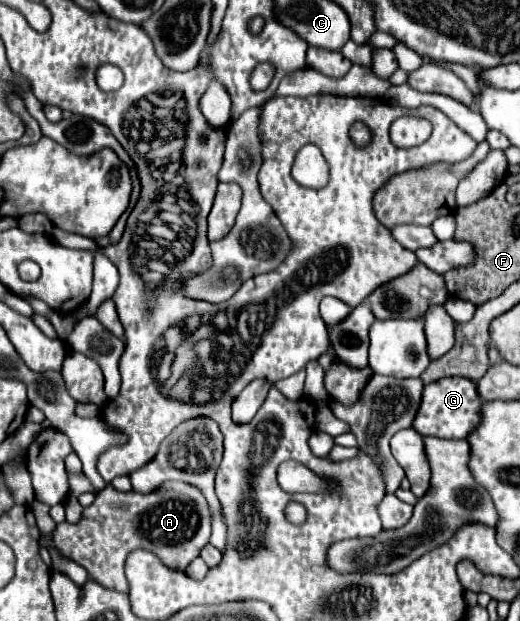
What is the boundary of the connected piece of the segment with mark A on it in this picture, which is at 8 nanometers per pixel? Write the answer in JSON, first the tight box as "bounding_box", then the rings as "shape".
{"bounding_box":[39,481,210,591],"shape":[[[166,481],[152,493],[136,493],[136,491],[120,493],[112,485],[106,485],[100,493],[96,493],[94,503],[82,511],[82,519],[78,523],[64,521],[56,525],[56,531],[48,537],[41,536],[39,544],[46,549],[56,547],[62,555],[80,563],[88,571],[90,579],[98,581],[102,587],[114,591],[128,591],[128,583],[124,577],[124,561],[128,553],[132,553],[134,549],[152,551],[168,569],[184,571],[188,563],[200,555],[200,549],[208,543],[208,539],[210,539],[210,511],[204,495],[188,483]]]}

